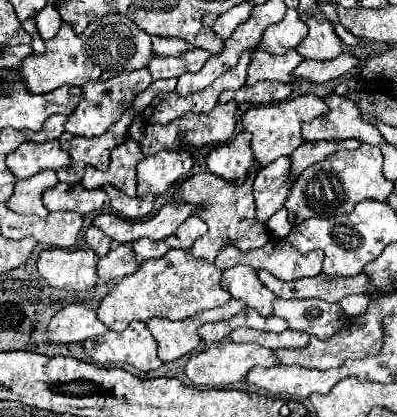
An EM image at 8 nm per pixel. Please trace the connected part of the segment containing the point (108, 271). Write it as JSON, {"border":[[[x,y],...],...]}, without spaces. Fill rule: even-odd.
{"border":[[[117,244],[115,250],[111,250],[109,254],[105,254],[103,258],[99,258],[97,274],[105,282],[107,280],[115,280],[115,278],[119,282],[127,274],[133,274],[137,268],[139,268],[139,260],[137,260],[135,252],[131,250],[131,246]]]}

